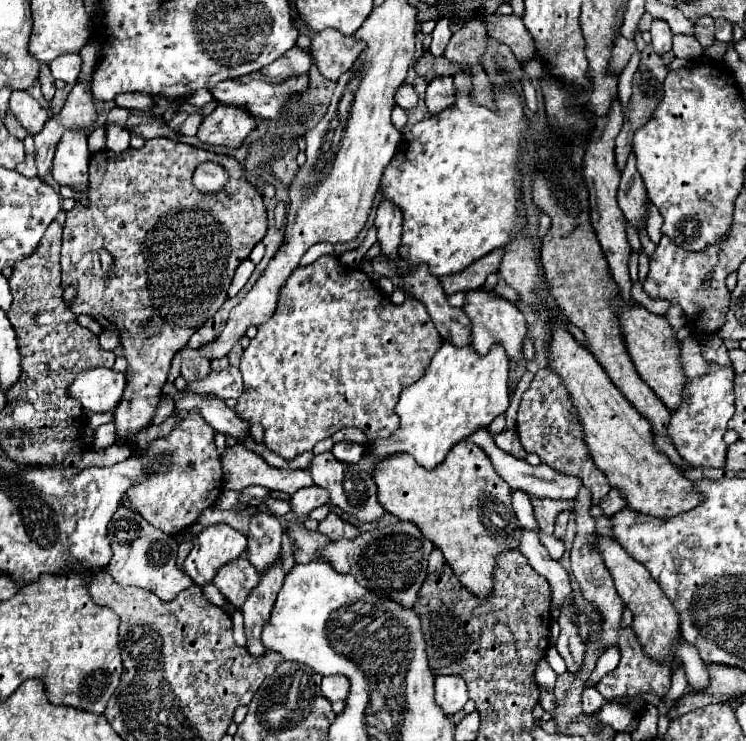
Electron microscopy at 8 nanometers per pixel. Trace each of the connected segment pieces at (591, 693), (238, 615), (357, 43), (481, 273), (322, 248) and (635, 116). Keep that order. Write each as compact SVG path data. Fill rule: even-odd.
M587 685L585 689L583 689L583 695L581 695L581 701L583 701L583 713L585 715L593 715L599 707L601 707L601 703L605 703L605 699L595 691L595 685Z
M237 609L233 613L233 631L235 631L235 643L245 647L245 629L243 629L243 613Z
M299 19L297 23L301 25L301 33L311 37L309 51L323 77L337 81L345 71L349 71L353 67L355 59L359 59L359 55L363 51L361 39L339 35L339 31L335 31L335 29L325 29L321 33L313 33L305 25L303 19Z
M503 249L491 251L487 257L475 261L475 263L473 263L471 267L467 267L465 271L461 271L461 273L457 273L457 275L441 277L439 281L443 283L445 295L453 295L453 293L459 293L459 291L469 291L469 289L479 289L479 287L483 287L487 275L489 275L489 273L495 273L495 271L499 269L501 255L503 255Z
M319 243L319 245L313 245L305 255L303 255L303 259L301 259L301 265L307 265L307 263L313 263L317 257L321 257L321 255L331 255L331 257L335 257L335 259L339 259L339 255L337 255L337 249L333 247L333 245L327 245L327 243Z
M651 45L645 47L645 51L641 53L641 65L633 77L633 93L631 93L631 101L629 101L629 107L625 111L625 123L621 127L621 133L617 135L617 147L615 147L615 155L617 155L617 167L623 169L625 163L627 163L627 155L631 153L631 147L633 147L633 135L635 131L647 123L647 119L651 119L655 107L661 103L663 99L663 79L667 77L667 67L663 65L661 57L653 51Z

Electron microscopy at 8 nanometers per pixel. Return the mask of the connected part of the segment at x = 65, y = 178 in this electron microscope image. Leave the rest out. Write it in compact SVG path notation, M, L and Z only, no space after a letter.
M65 131L61 143L57 145L51 169L55 183L81 193L87 191L89 159L91 151L87 147L87 135L83 131Z

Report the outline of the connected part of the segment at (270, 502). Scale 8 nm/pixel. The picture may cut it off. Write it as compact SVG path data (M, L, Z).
M272 497L266 500L268 510L276 517L285 515L291 510L289 502L273 499Z

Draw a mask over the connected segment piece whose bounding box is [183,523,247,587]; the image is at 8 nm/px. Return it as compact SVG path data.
M225 523L207 527L197 535L189 557L183 561L183 573L203 587L213 581L223 565L239 559L245 549L247 537L233 527Z

